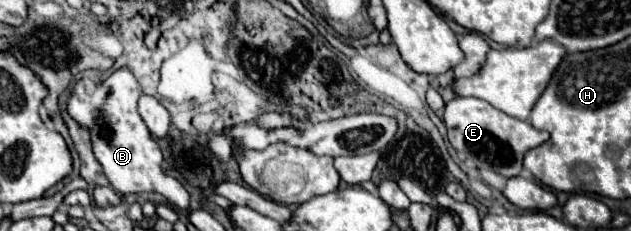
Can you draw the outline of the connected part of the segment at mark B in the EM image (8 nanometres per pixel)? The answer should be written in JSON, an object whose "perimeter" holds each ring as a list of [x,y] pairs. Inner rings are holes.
{"perimeter":[[[127,69],[115,71],[111,77],[107,77],[103,83],[87,87],[83,81],[77,81],[75,91],[69,99],[67,111],[69,115],[91,129],[91,141],[97,161],[101,163],[111,187],[123,195],[127,193],[161,193],[165,199],[169,199],[173,205],[177,205],[183,211],[189,211],[189,193],[187,189],[175,179],[169,177],[161,169],[161,149],[157,141],[147,131],[147,125],[143,123],[137,101],[141,97],[141,87],[135,81],[135,77]]]}

